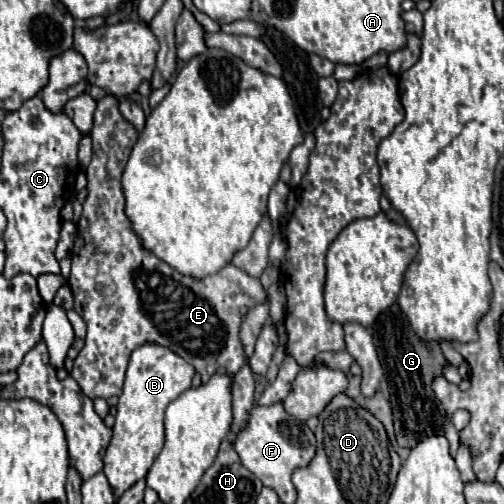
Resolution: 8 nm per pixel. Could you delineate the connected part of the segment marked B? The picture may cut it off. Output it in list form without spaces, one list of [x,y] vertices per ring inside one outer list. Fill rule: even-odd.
[[[144,344],[132,352],[124,390],[116,406],[116,424],[112,428],[114,436],[102,456],[102,472],[110,482],[114,498],[120,498],[132,484],[148,474],[152,462],[164,446],[164,410],[174,398],[190,388],[192,376],[194,366],[168,348],[158,348],[158,344]]]

